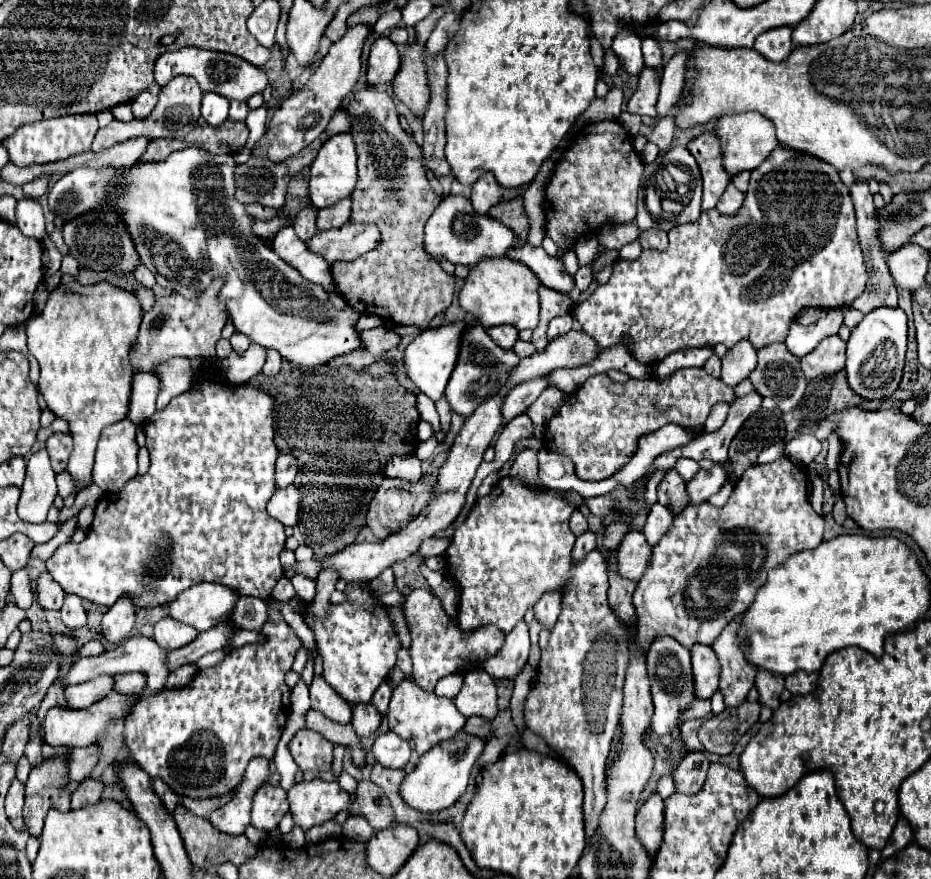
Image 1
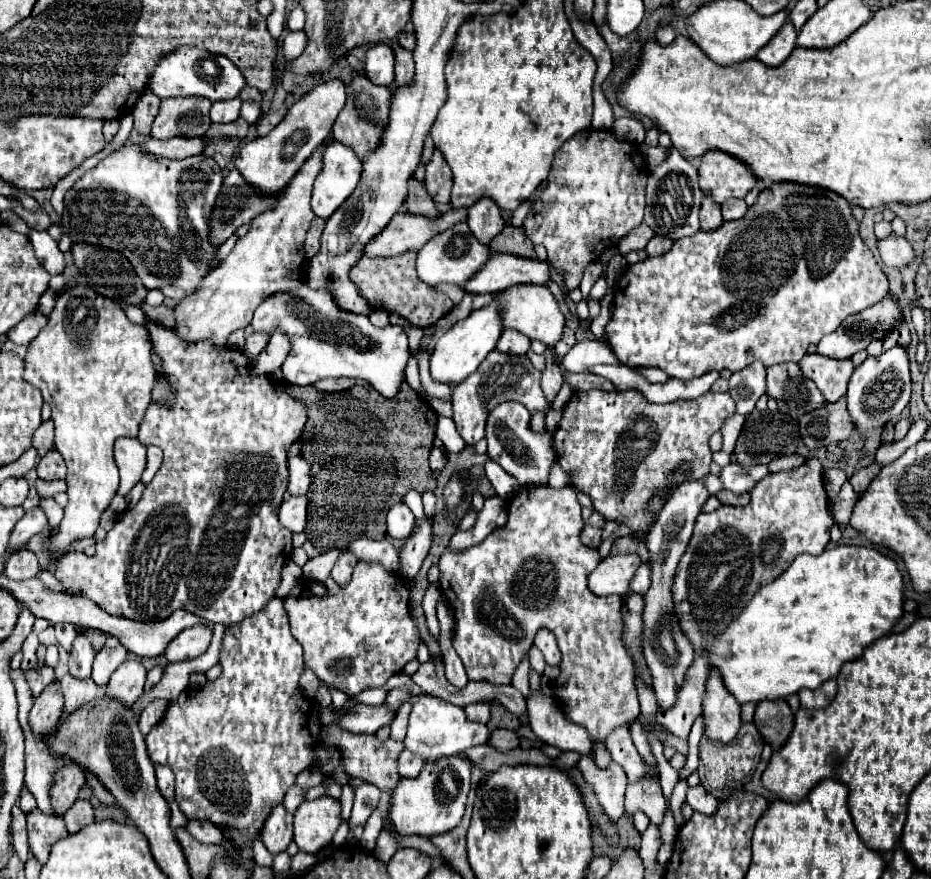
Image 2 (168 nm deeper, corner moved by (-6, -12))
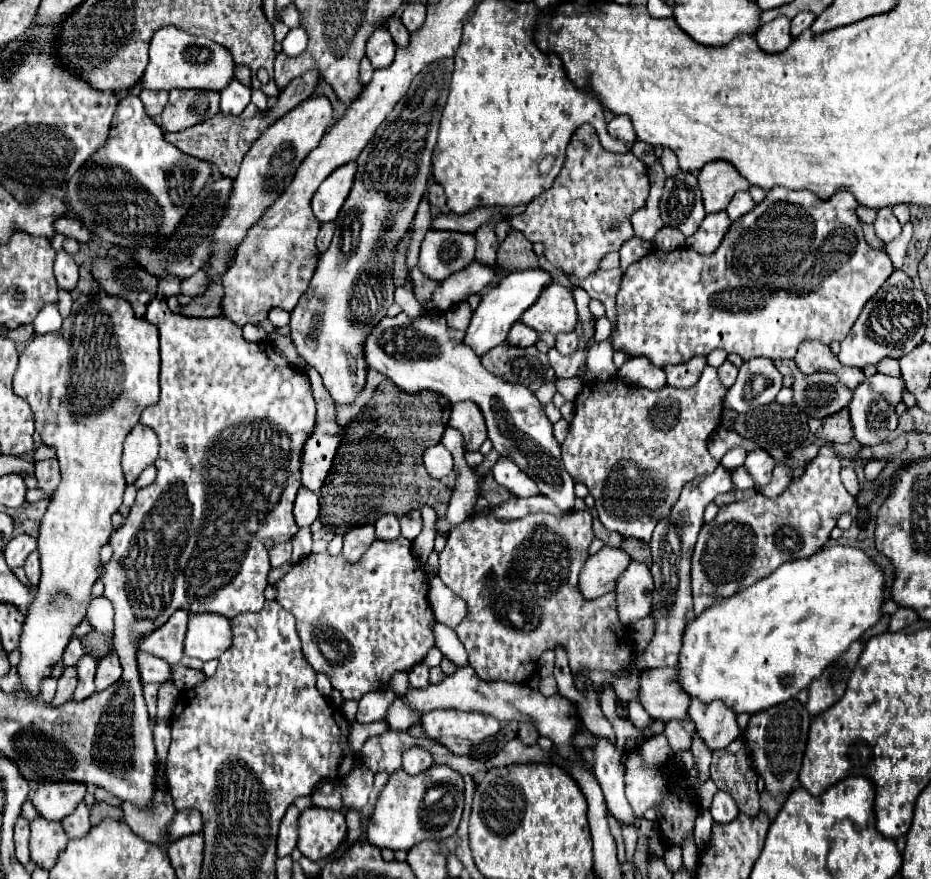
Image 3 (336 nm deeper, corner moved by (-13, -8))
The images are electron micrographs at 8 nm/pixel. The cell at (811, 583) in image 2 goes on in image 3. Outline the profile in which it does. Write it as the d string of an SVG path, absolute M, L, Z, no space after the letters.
M831 546L815 552L811 558L785 562L773 574L709 606L687 622L679 652L677 682L691 698L703 704L721 700L735 714L755 714L781 704L819 678L825 666L837 660L851 642L861 640L863 632L879 622L883 586L881 568L863 550L853 546Z

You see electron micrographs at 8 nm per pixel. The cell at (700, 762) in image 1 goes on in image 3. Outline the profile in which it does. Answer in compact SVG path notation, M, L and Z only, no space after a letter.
M719 790L713 798L711 814L713 814L713 820L717 824L729 824L729 822L733 822L733 818L737 818L739 810L737 810L737 804L733 802L733 798Z

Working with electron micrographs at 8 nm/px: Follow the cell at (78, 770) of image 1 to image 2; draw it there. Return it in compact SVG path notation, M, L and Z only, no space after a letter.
M66 764L62 770L58 770L54 776L52 792L50 792L54 814L64 814L74 804L84 784L86 784L84 770L78 764Z

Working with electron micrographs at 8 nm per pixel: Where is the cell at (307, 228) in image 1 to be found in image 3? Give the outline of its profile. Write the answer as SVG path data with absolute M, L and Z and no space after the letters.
M333 222L321 224L319 236L317 236L317 250L319 250L319 252L325 252L325 250L329 248L331 238L333 238L333 230L335 230L335 224L333 224Z

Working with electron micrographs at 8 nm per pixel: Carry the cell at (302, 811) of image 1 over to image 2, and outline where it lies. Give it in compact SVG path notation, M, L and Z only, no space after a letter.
M320 796L312 802L302 802L294 812L294 842L302 852L316 854L332 842L340 826L342 804L332 796Z

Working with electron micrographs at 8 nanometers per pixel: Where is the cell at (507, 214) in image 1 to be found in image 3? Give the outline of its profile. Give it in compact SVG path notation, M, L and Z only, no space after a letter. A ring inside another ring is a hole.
M511 230L505 238L505 242L499 246L497 250L497 264L495 268L499 268L499 276L505 276L511 270L521 270L521 268L537 268L537 256L533 252L533 244L523 238L521 232ZM533 254L533 260L531 260Z

